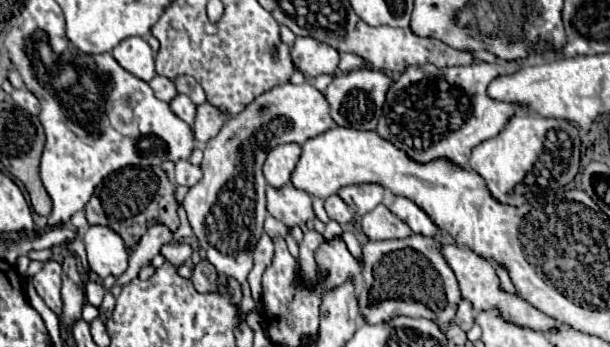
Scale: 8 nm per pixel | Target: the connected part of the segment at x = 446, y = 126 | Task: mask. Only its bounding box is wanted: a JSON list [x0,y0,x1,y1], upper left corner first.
[377,62,521,168]

